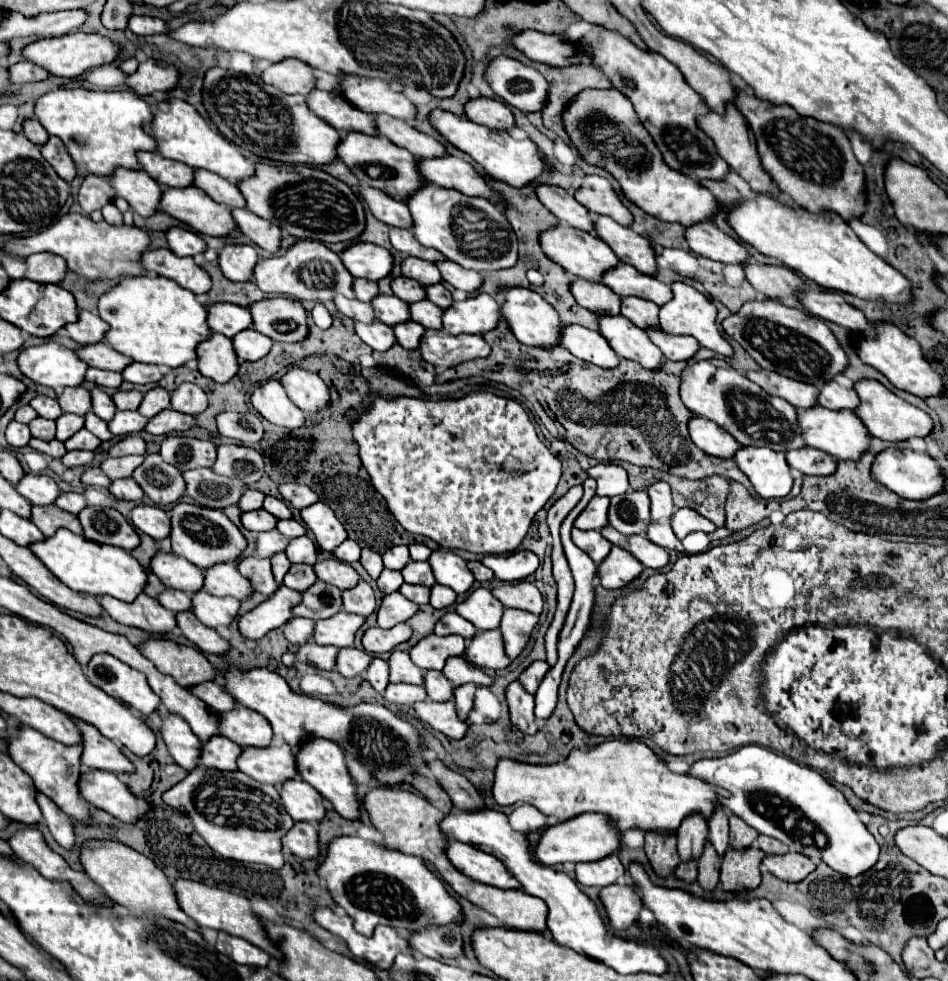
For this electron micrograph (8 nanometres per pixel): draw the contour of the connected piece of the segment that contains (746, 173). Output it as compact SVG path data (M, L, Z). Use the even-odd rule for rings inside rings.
M732 102L726 104L724 114L718 114L718 112L710 110L710 112L702 114L702 116L698 116L698 128L700 128L702 132L706 132L706 134L712 138L712 142L716 144L718 154L728 162L728 166L730 166L734 172L738 172L738 174L752 186L752 190L756 190L756 192L780 194L780 190L772 186L772 178L764 172L764 168L762 168L760 160L758 160L758 154L756 154L756 140L754 140L754 134L752 134L752 130L750 130L748 122L742 118L742 114L738 112L738 108L736 108Z

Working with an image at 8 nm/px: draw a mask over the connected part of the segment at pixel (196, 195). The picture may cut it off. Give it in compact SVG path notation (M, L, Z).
M162 186L160 210L188 224L192 230L210 236L228 236L230 230L236 228L230 208L214 202L204 190L196 186L182 190L170 190Z

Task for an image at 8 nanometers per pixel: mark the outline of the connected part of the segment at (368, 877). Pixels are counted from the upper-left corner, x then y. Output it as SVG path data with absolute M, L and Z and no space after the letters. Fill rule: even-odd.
M358 836L330 840L316 874L326 882L332 900L354 920L354 928L368 936L378 924L392 926L400 932L414 932L428 924L462 920L460 904L446 892L444 882L426 868L422 858L384 850L380 844Z

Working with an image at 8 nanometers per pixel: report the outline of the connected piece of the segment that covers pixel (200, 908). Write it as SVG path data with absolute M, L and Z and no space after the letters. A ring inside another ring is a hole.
M174 880L172 882L172 888L174 888L174 894L176 894L176 900L180 904L180 908L198 924L198 926L208 926L208 928L214 928L214 930L222 930L226 934L232 934L232 936L238 936L238 938L244 938L248 942L252 942L254 946L266 950L268 954L276 956L278 958L278 948L272 946L272 942L266 938L266 932L262 930L260 922L258 922L258 916L250 910L250 904L246 898L238 896L238 894L232 894L232 892L226 892L226 890L220 890L220 888L212 888L212 886L206 886L202 882L192 882L192 880Z

